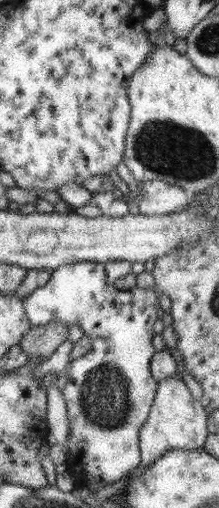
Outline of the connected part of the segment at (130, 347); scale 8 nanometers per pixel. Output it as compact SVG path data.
M77 262L60 265L52 270L49 281L29 293L23 302L23 308L32 326L43 326L51 321L61 321L69 325L79 325L84 334L91 339L91 349L71 361L66 368L63 399L67 407L69 421L69 451L64 464L69 468L76 483L99 483L109 485L121 481L129 475L131 469L141 463L139 447L139 431L145 423L151 403L157 391L158 381L152 376L150 362L156 353L151 340L153 325L159 319L159 296L161 291L154 288L135 286L128 290L115 287L115 283L107 285L105 264L97 262Z

